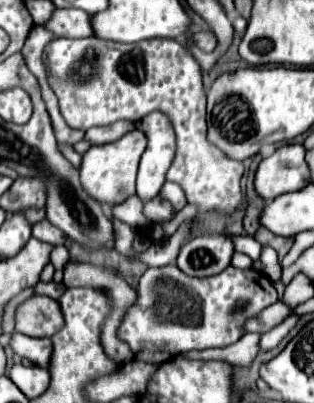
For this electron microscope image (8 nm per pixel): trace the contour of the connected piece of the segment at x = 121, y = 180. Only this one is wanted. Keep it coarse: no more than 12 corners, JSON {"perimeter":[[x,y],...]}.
{"perimeter":[[134,129],[84,153],[80,177],[102,205],[136,193],[146,137]]}

